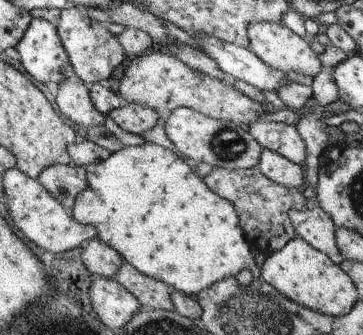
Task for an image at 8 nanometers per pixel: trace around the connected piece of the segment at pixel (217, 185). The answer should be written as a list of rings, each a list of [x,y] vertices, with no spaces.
[[[213,168],[211,174],[203,178],[206,186],[228,199],[236,207],[239,214],[240,226],[245,232],[247,241],[256,251],[262,251],[265,255],[273,251],[279,251],[291,238],[296,236],[295,228],[289,217],[289,210],[306,209],[307,198],[297,188],[285,187],[265,177],[260,169],[225,169]]]

